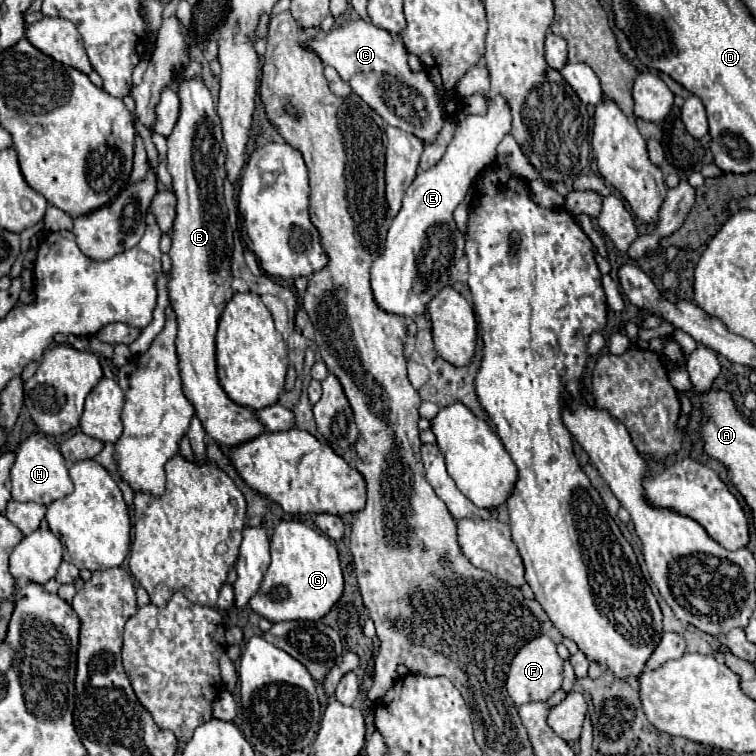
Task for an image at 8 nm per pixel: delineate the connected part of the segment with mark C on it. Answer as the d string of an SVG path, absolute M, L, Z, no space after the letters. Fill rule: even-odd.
M354 19L354 21L346 21L340 27L330 29L326 35L320 37L312 37L304 43L304 47L312 53L316 53L324 65L330 65L338 71L338 75L352 87L352 91L362 97L388 125L398 127L402 131L408 131L416 137L420 137L424 143L432 143L438 135L438 131L442 129L446 115L442 113L442 109L438 107L438 95L436 89L430 81L430 77L422 71L422 73L412 73L408 67L408 51L404 47L404 43L400 39L392 39L390 33L386 29L374 27L370 21L364 19Z

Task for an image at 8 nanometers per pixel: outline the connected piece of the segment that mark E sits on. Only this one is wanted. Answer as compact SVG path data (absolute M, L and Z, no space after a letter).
M502 95L494 97L494 99L486 97L486 103L488 103L488 111L484 115L466 115L466 119L458 123L456 133L454 133L444 157L432 169L418 173L416 179L412 181L412 185L406 189L402 209L398 211L398 215L394 217L394 221L388 229L384 255L380 255L372 263L372 269L370 269L374 299L388 313L396 313L396 315L402 315L402 317L422 315L426 303L442 287L448 285L450 267L456 259L456 253L464 255L464 237L462 237L462 231L458 231L458 227L452 219L452 211L456 209L456 205L460 205L464 201L472 181L494 161L496 147L504 139L504 135L510 133L510 123L512 123L510 107L508 107L506 99L502 99Z

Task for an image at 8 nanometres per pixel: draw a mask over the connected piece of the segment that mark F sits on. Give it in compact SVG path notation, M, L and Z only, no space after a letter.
M548 635L536 637L530 643L526 643L514 657L506 679L506 689L514 705L520 707L522 703L530 701L546 701L560 687L562 687L562 659L556 653L556 643Z

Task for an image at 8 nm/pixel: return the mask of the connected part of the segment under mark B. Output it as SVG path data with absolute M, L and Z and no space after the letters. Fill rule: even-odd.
M198 77L178 79L178 97L180 97L180 115L174 125L174 131L168 137L168 171L174 179L172 189L178 199L176 219L174 219L174 229L172 229L172 249L170 249L172 271L170 271L170 281L168 281L168 299L178 319L178 337L176 337L178 367L180 367L180 377L184 385L184 395L194 405L196 415L202 421L206 433L214 437L218 445L234 447L238 443L244 443L264 433L264 427L258 423L258 417L254 415L252 409L234 403L226 395L216 373L216 329L218 329L222 309L226 307L228 297L232 293L230 263L232 263L232 251L234 251L232 229L228 223L226 203L222 195L224 175L222 171L218 171L218 165L216 165L216 157L220 153L222 131L220 131L220 119L216 115L212 95L202 79Z

